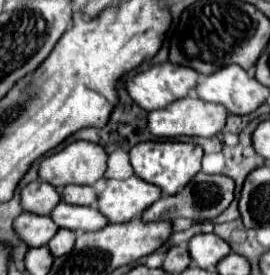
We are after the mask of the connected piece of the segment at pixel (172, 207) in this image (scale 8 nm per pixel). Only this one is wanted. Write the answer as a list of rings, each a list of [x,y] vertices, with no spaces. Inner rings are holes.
[[[198,172],[198,174],[192,178],[192,182],[188,182],[178,194],[164,196],[164,198],[160,198],[158,202],[154,202],[154,204],[142,214],[142,220],[152,222],[152,220],[192,218],[192,220],[198,220],[198,222],[206,222],[206,220],[214,220],[220,212],[224,212],[224,210],[230,206],[232,200],[234,200],[234,182],[232,182],[232,178],[228,178],[228,176],[224,176],[224,174],[210,176],[210,174]]]

